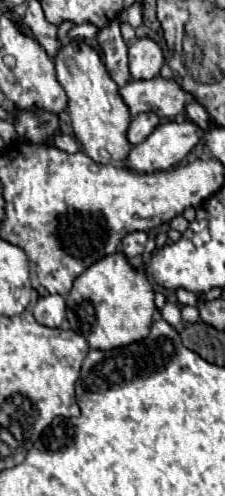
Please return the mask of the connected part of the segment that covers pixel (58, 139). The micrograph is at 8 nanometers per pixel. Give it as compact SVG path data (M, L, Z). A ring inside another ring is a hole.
M54 133L50 139L52 139L54 147L58 147L58 149L62 149L62 151L66 151L66 153L76 153L76 151L78 151L78 145L76 145L76 141L74 141L72 137L68 137L68 135Z

